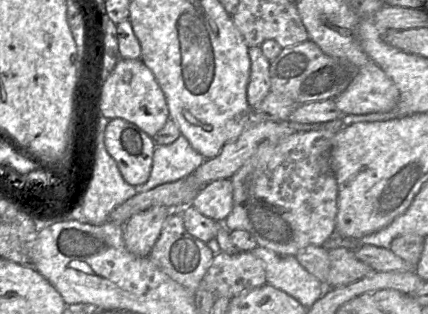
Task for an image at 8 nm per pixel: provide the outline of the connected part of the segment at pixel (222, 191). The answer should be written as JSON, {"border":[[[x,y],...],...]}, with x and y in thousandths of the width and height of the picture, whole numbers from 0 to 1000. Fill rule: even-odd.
{"border":[[[512,570],[484,583],[446,640],[472,685],[521,707],[544,659],[544,592],[537,570]]]}

